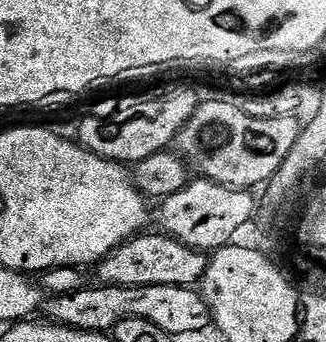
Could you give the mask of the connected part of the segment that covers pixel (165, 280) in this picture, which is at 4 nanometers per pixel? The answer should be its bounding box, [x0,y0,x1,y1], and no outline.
[97,233,207,288]

